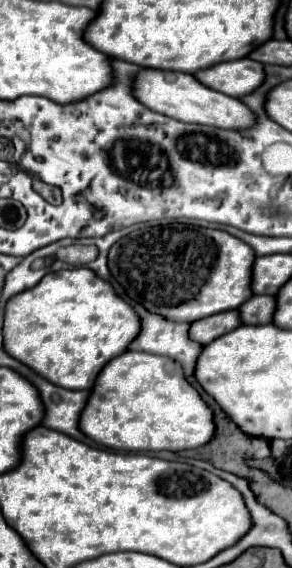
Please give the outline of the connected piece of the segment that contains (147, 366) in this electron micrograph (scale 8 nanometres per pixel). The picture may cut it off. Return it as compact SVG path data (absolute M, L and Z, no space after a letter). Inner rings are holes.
M127 351L109 361L101 377L97 377L97 385L93 385L91 397L81 413L81 431L99 445L117 451L185 451L207 445L213 439L215 421L211 407L183 375L181 363L143 351Z

